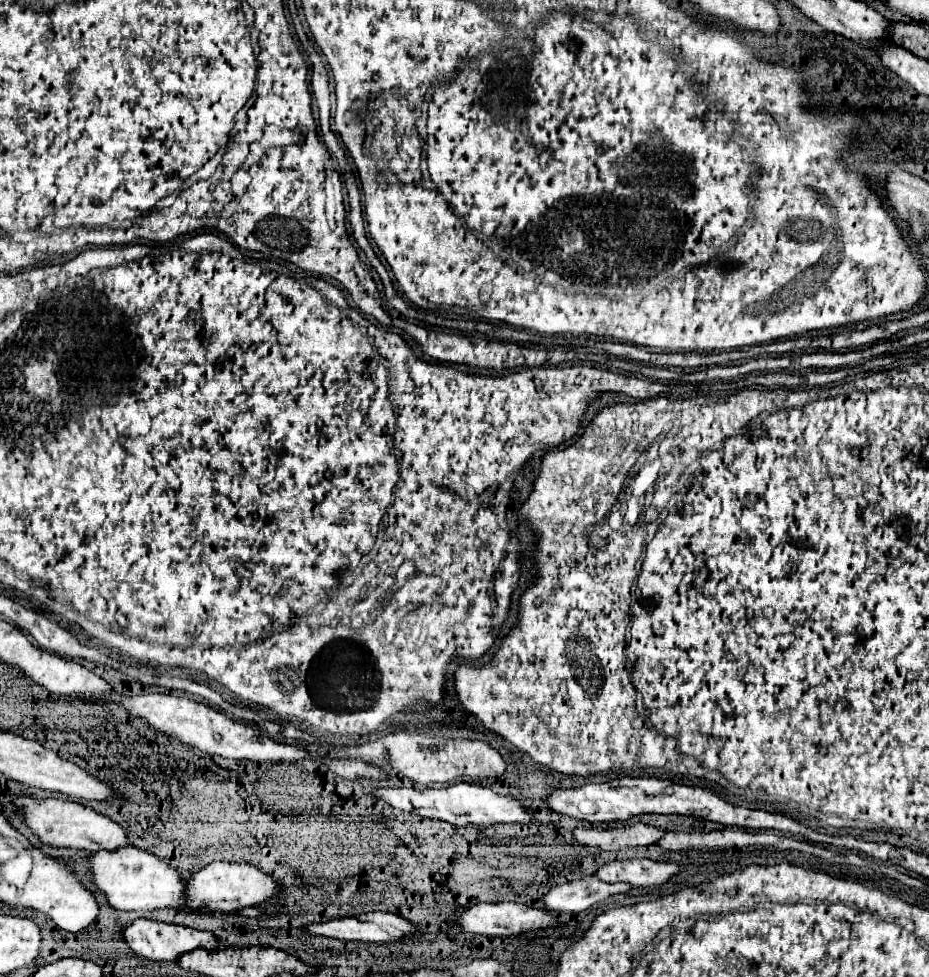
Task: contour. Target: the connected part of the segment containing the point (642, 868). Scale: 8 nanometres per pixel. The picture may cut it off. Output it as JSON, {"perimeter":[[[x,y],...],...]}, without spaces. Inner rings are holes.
{"perimeter":[[[613,859],[595,871],[607,883],[629,883],[631,887],[653,887],[665,883],[679,869],[675,863],[653,859]]]}

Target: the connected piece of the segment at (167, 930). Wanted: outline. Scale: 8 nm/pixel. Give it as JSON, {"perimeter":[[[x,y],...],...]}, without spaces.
{"perimeter":[[[135,919],[131,925],[127,925],[121,931],[123,941],[141,957],[153,959],[153,961],[175,961],[181,953],[193,951],[193,949],[217,949],[217,941],[211,933],[197,931],[191,927],[175,925],[175,923],[163,923],[163,921],[153,921],[153,919]]]}

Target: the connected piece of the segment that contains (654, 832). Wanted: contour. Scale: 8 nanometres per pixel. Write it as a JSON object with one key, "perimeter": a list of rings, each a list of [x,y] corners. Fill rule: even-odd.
{"perimeter":[[[645,823],[635,825],[623,825],[623,827],[575,827],[573,835],[583,845],[601,847],[605,851],[615,851],[623,847],[635,847],[635,845],[651,845],[655,843],[663,831]]]}

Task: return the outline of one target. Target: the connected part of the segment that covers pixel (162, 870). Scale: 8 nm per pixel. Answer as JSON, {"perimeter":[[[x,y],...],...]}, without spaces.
{"perimeter":[[[123,847],[123,851],[97,851],[87,853],[89,861],[89,877],[91,883],[107,897],[109,905],[115,909],[129,911],[151,911],[151,909],[183,909],[183,887],[179,873],[169,867],[165,861],[157,859],[153,853]]]}

